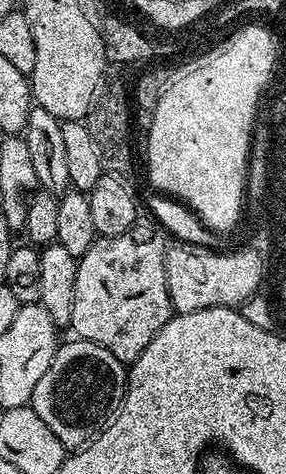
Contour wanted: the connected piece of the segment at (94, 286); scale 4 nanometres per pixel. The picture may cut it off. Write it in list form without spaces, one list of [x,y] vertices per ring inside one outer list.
[[[127,233],[111,239],[95,238],[88,253],[78,260],[69,326],[77,338],[108,349],[108,353],[124,365],[136,362],[172,314],[164,269],[164,243],[158,239],[133,239],[132,236]]]

